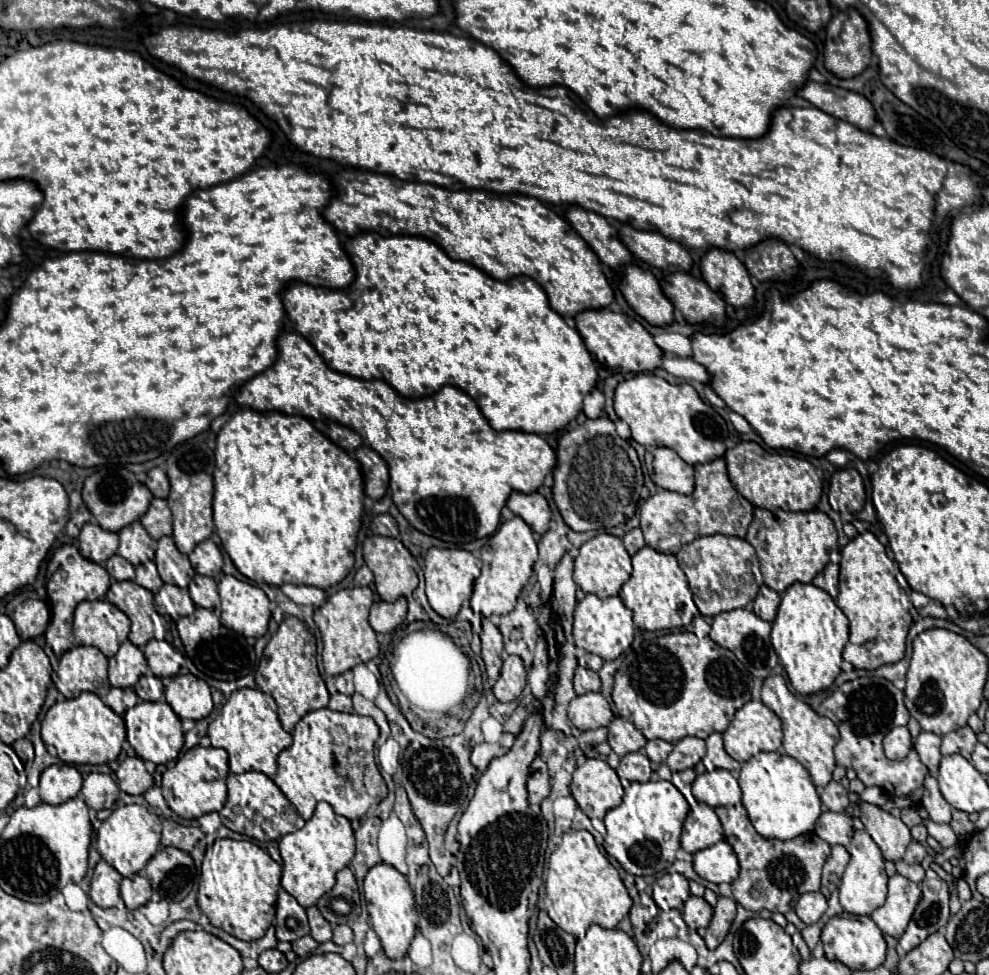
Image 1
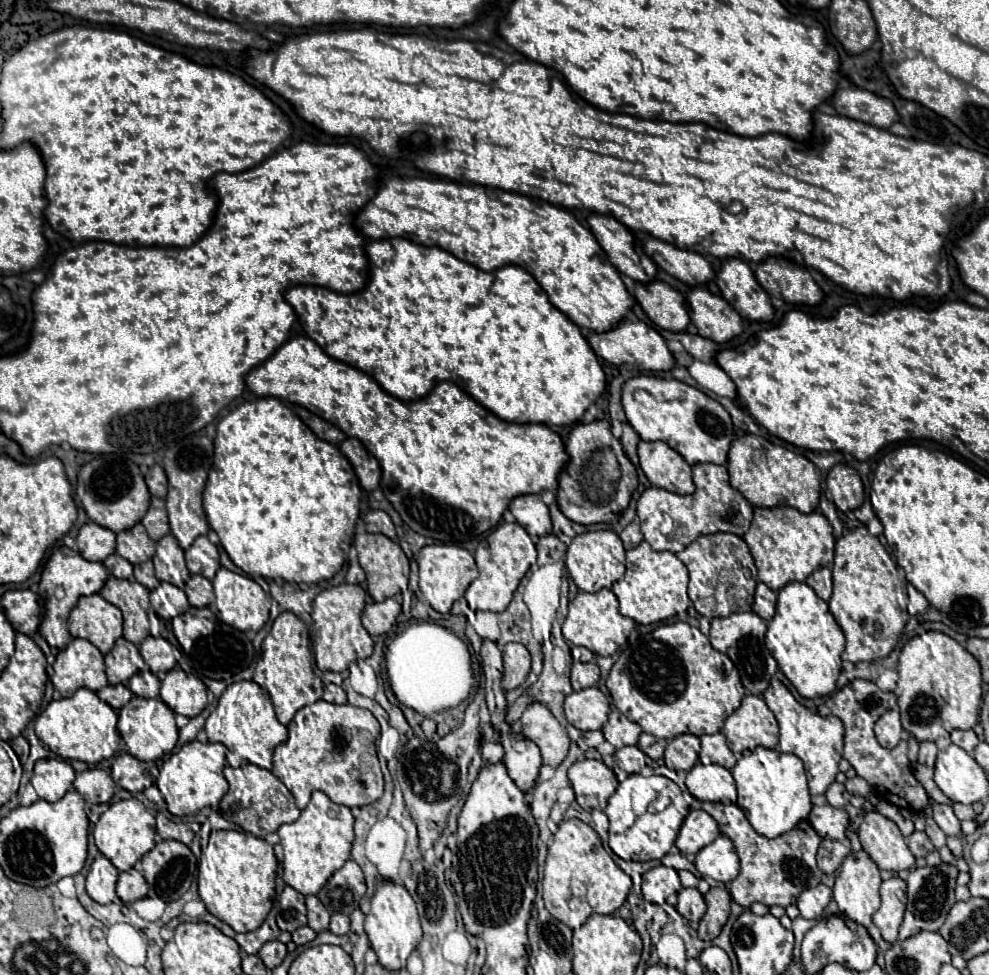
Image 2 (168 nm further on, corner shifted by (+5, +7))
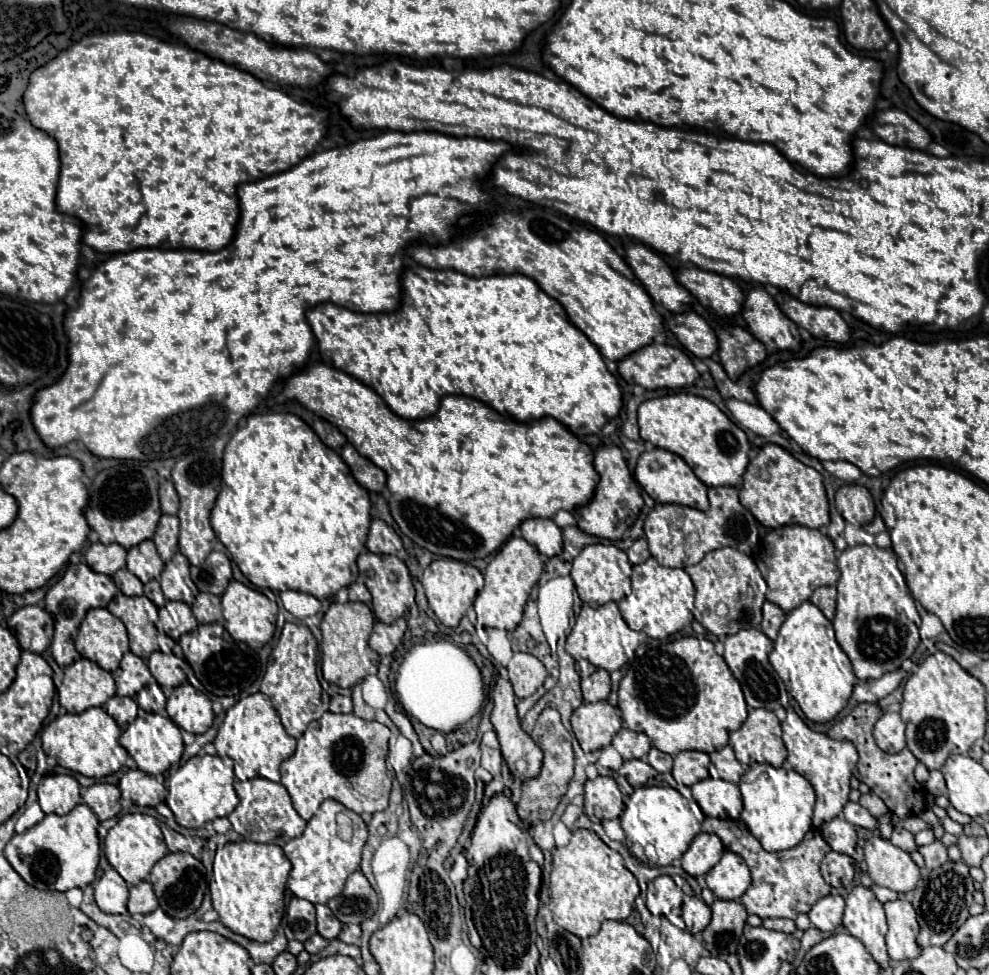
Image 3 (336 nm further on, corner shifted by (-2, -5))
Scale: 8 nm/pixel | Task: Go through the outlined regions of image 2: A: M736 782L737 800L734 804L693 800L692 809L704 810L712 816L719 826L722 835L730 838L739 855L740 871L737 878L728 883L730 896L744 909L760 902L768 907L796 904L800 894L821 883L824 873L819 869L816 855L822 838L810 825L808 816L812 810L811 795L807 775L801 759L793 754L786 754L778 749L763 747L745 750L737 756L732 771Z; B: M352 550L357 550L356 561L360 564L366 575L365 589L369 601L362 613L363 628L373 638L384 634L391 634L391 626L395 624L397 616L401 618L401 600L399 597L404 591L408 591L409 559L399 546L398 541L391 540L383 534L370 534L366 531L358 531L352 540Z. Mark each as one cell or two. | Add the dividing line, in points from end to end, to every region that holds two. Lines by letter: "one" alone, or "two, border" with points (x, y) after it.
A: two, border (736, 802), (750, 825), (758, 833), (770, 838), (807, 819)
B: two, border (398, 598), (387, 597), (382, 601), (369, 600)

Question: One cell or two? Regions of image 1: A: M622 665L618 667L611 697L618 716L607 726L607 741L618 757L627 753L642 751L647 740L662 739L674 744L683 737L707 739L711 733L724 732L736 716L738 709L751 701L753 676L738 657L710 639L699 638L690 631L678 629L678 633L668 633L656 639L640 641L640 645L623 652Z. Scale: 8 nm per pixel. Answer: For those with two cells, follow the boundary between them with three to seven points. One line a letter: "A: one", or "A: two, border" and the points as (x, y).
A: two, border (618, 716), (629, 720), (647, 739)

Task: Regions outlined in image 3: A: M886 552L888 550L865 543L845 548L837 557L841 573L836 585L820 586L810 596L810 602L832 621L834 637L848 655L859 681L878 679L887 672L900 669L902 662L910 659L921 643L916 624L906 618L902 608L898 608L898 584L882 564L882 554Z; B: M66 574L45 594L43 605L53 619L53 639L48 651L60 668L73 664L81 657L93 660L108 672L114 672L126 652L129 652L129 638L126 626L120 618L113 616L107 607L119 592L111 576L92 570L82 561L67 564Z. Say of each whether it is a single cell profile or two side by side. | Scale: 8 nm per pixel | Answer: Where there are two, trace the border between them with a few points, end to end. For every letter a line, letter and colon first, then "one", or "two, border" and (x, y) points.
A: two, border (835, 586), (836, 606), (832, 620)
B: two, border (106, 608), (92, 607), (81, 619), (74, 637), (74, 647), (81, 656)

